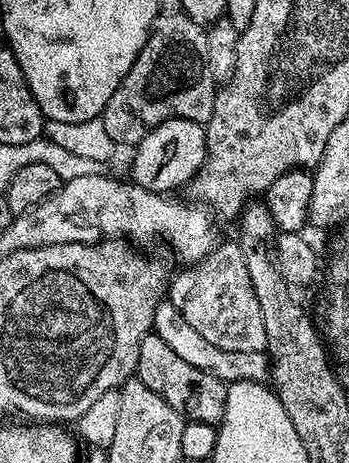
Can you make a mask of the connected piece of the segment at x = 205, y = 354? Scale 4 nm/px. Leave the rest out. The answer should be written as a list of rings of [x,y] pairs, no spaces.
[[[163,300],[155,308],[155,320],[153,321],[152,333],[172,348],[182,360],[187,360],[194,368],[203,368],[203,372],[211,372],[219,380],[226,384],[231,382],[264,382],[268,383],[271,378],[271,359],[265,350],[255,352],[224,351],[217,348],[210,341],[202,337],[196,328],[191,328],[186,317],[175,308],[171,301]]]

